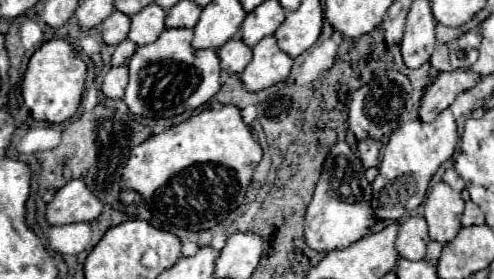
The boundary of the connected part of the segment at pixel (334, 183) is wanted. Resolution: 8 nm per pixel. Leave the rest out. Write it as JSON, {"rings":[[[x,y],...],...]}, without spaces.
{"rings":[[[345,142],[333,144],[305,214],[305,244],[317,252],[331,252],[369,236],[371,228],[377,224],[371,200],[371,182],[365,178],[363,164]]]}

